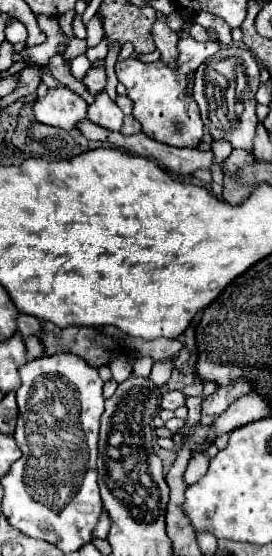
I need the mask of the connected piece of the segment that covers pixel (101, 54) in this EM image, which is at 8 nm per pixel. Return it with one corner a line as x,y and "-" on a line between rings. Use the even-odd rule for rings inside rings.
104,38
103,41
99,43
97,46
93,48
88,48
88,50
86,51
86,56
91,63
94,63
99,59
104,59
107,53
108,41
106,41
106,38

